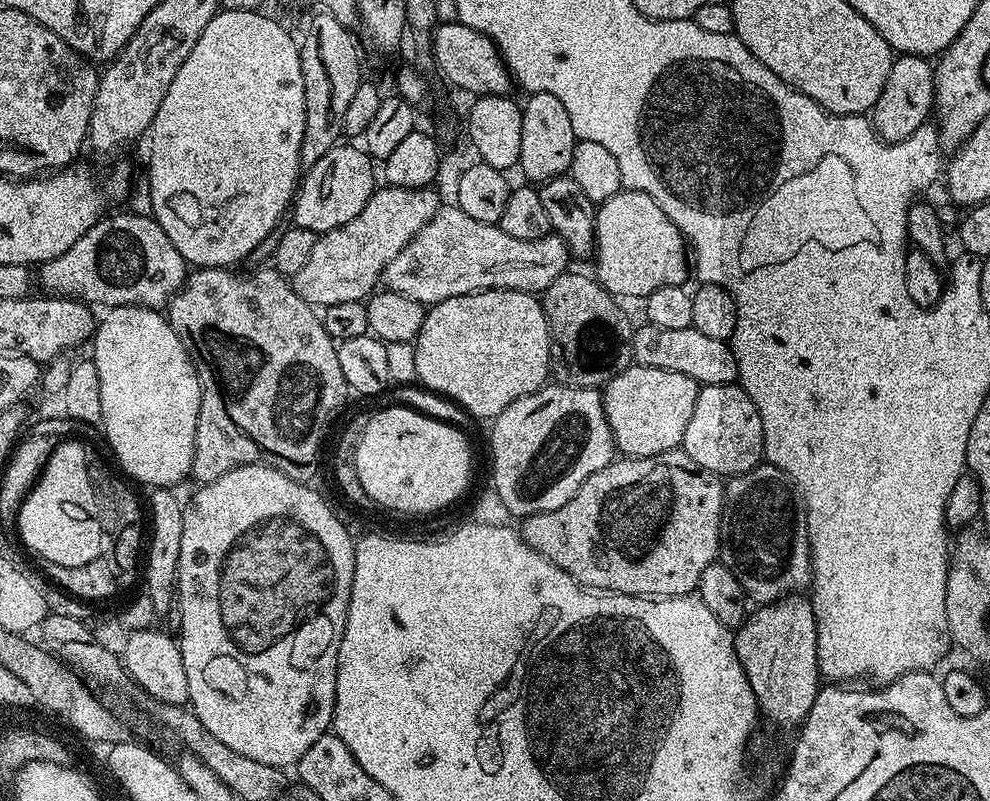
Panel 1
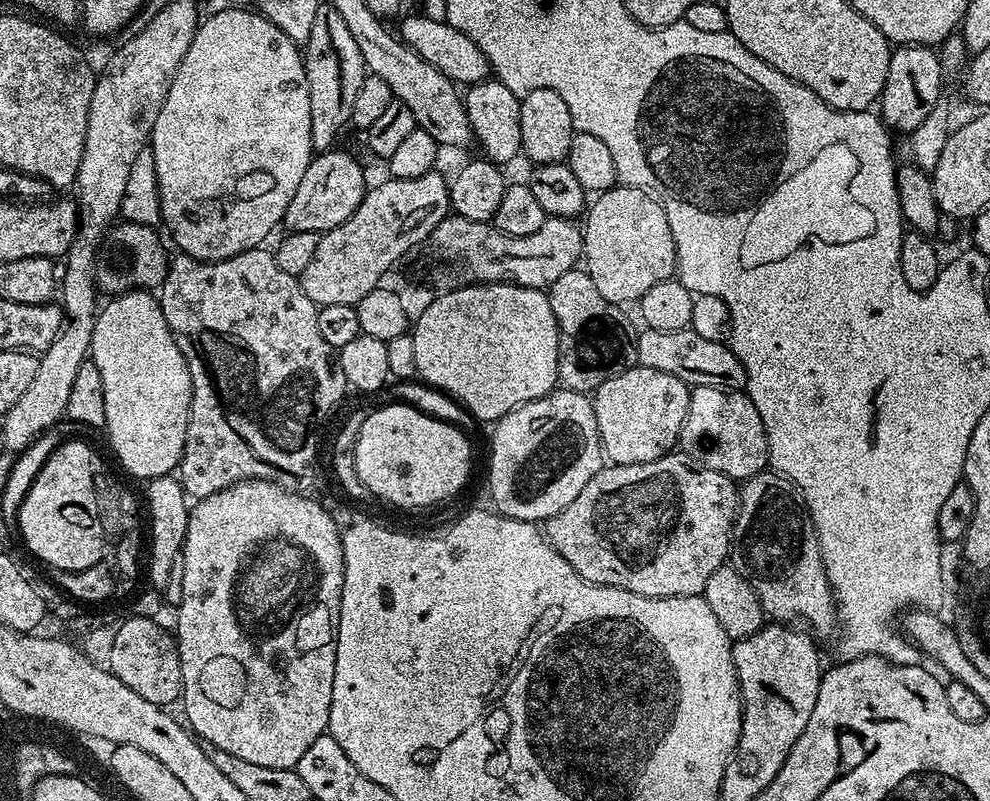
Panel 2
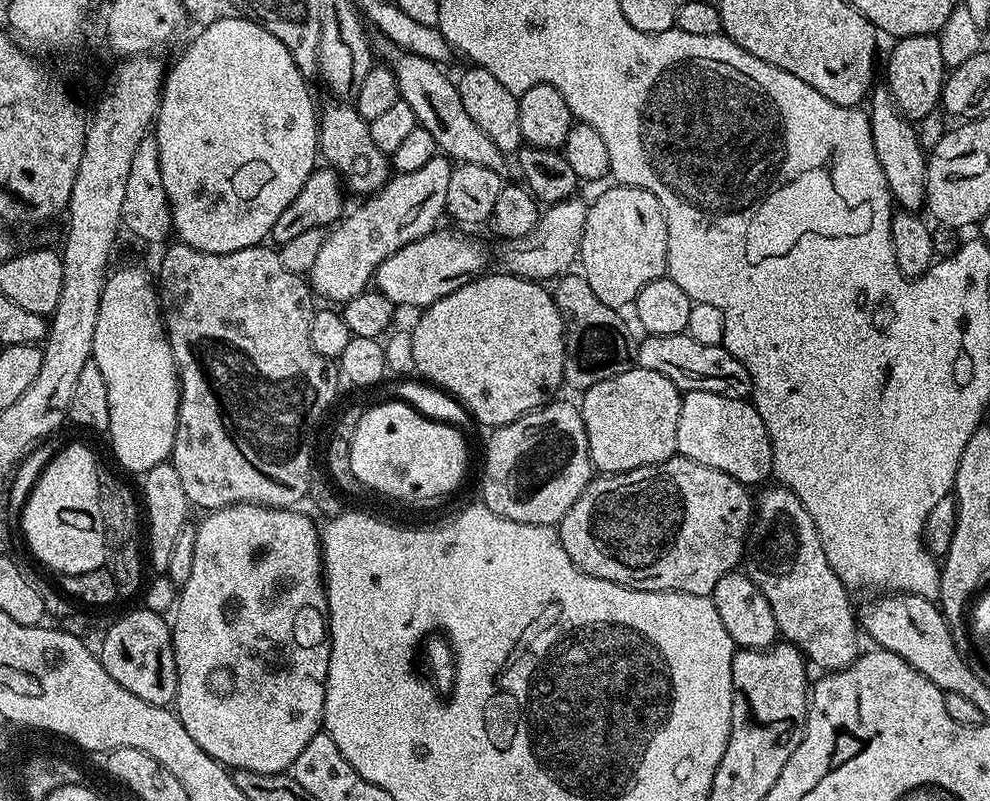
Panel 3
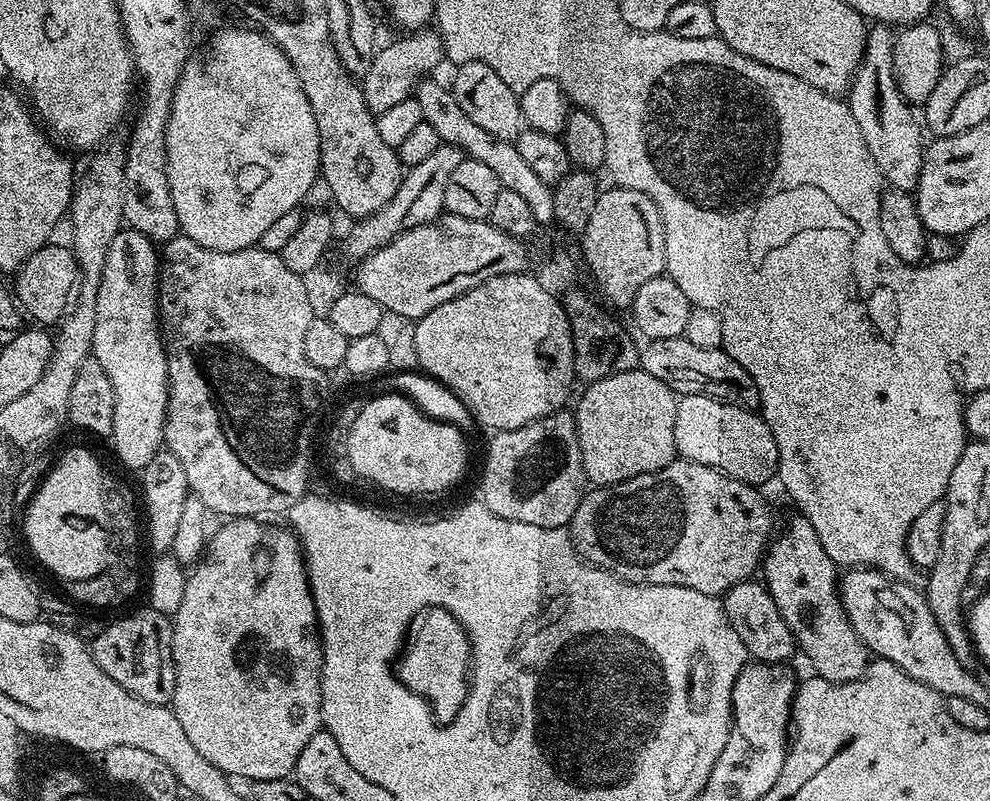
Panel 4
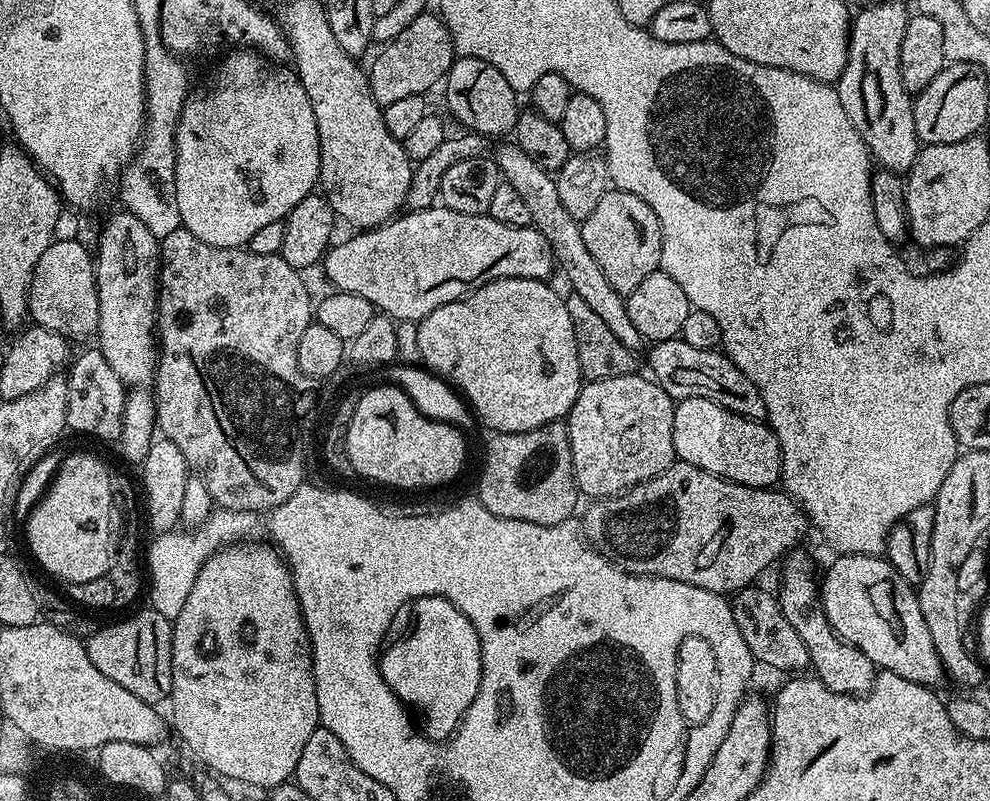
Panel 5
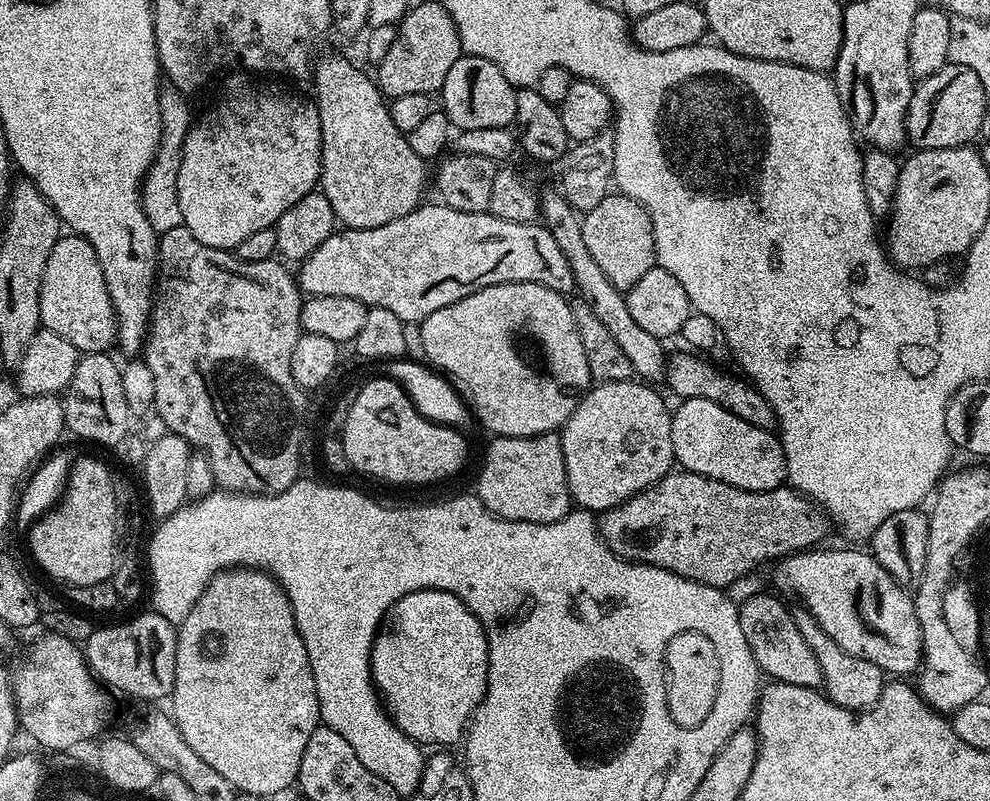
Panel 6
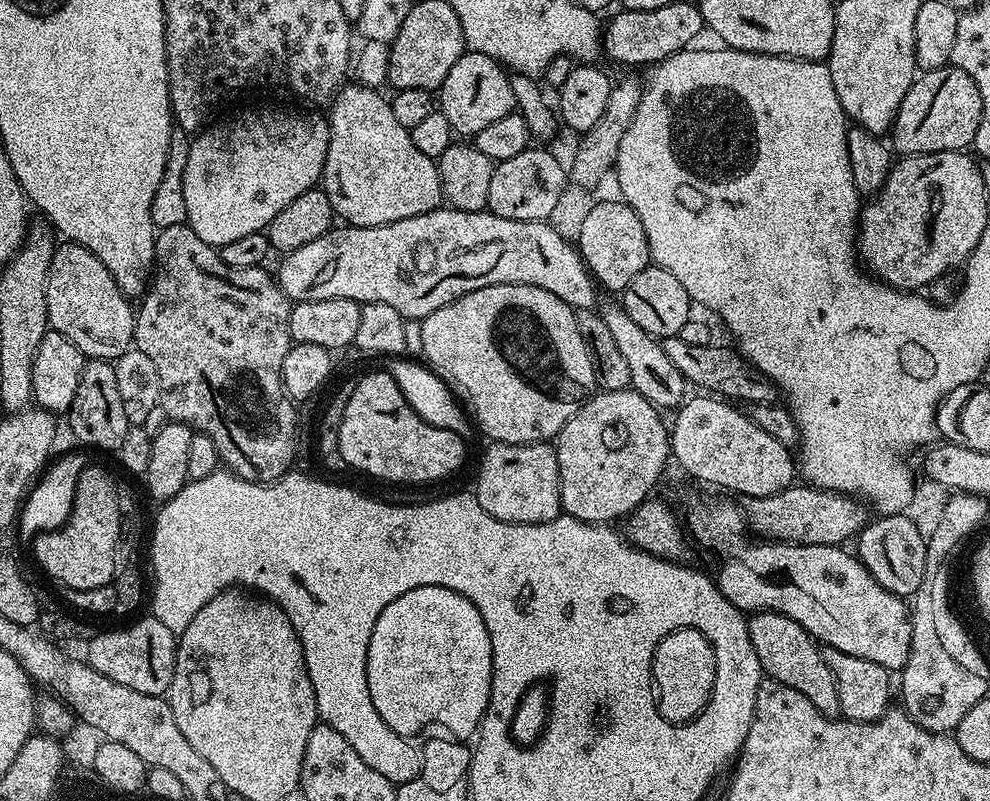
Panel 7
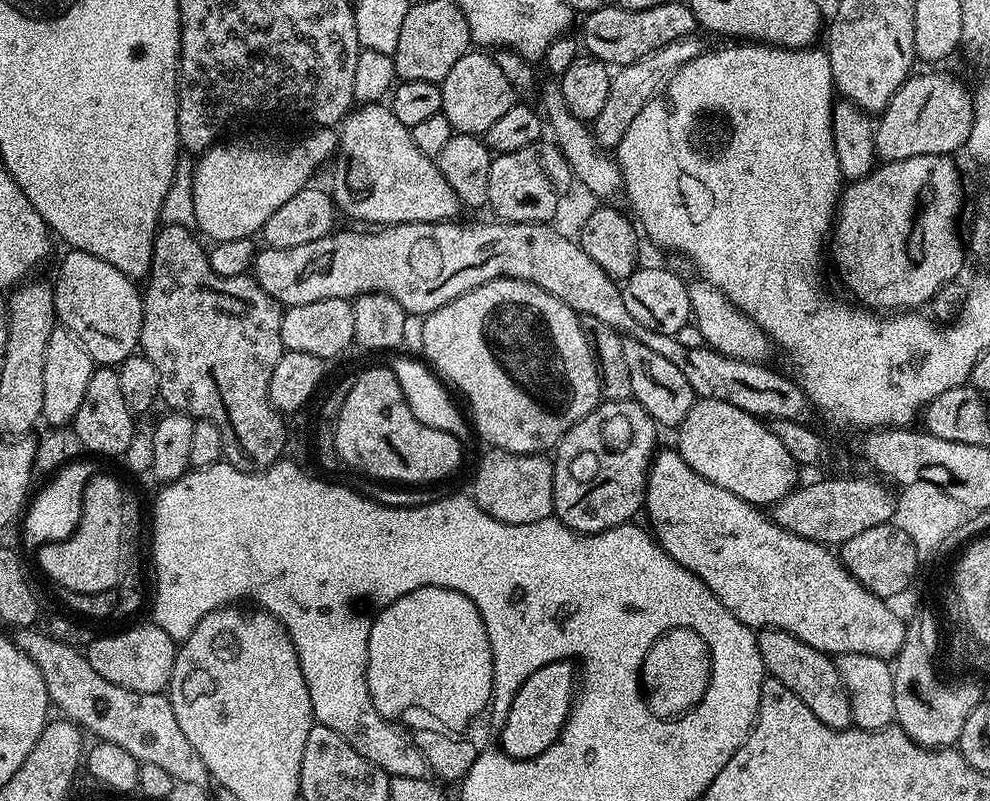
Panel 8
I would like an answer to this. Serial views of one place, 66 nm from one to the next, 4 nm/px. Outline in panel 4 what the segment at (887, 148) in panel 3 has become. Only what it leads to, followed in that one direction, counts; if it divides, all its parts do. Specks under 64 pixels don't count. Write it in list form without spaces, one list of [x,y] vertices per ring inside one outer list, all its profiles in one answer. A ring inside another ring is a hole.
[[[891,27],[868,28],[864,57],[854,74],[852,87],[846,93],[846,103],[854,114],[854,122],[858,122],[862,130],[862,138],[874,158],[883,183],[888,188],[900,188],[903,192],[915,193],[922,174],[926,139],[924,140],[925,133],[917,113],[916,116],[912,113],[915,111],[898,90],[894,74],[895,45],[896,36]]]

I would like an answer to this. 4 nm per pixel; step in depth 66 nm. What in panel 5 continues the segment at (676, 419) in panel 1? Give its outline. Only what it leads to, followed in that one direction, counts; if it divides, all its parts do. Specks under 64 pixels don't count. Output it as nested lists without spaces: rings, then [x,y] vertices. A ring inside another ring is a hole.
[[[647,375],[611,376],[605,380],[590,380],[581,387],[566,423],[570,434],[570,458],[576,487],[588,498],[607,498],[638,486],[662,474],[676,460],[674,450],[674,410],[672,396],[662,390]]]

